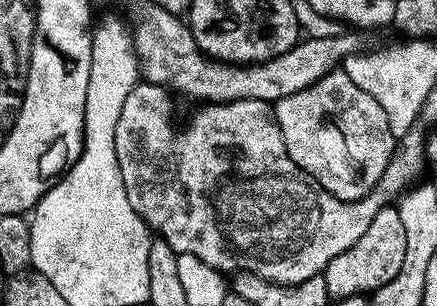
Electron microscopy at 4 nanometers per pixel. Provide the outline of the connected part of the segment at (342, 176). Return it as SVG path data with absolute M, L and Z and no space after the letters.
M344 69L327 73L315 85L307 89L299 89L299 93L291 93L291 97L283 97L275 105L275 122L279 128L279 137L285 143L285 152L327 193L339 197L345 203L363 198L370 189L383 177L387 165L393 156L395 137L387 125L387 113L383 113L379 101L371 97L364 89L359 89L351 77L347 77Z

